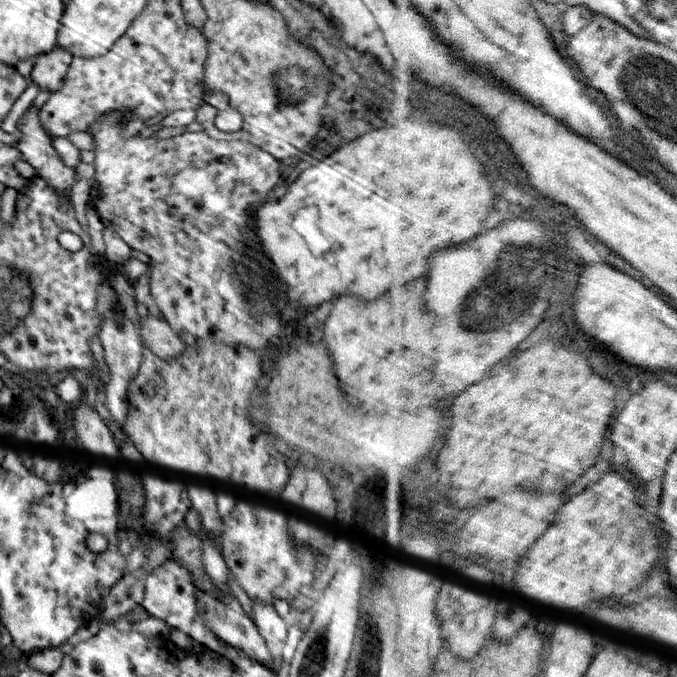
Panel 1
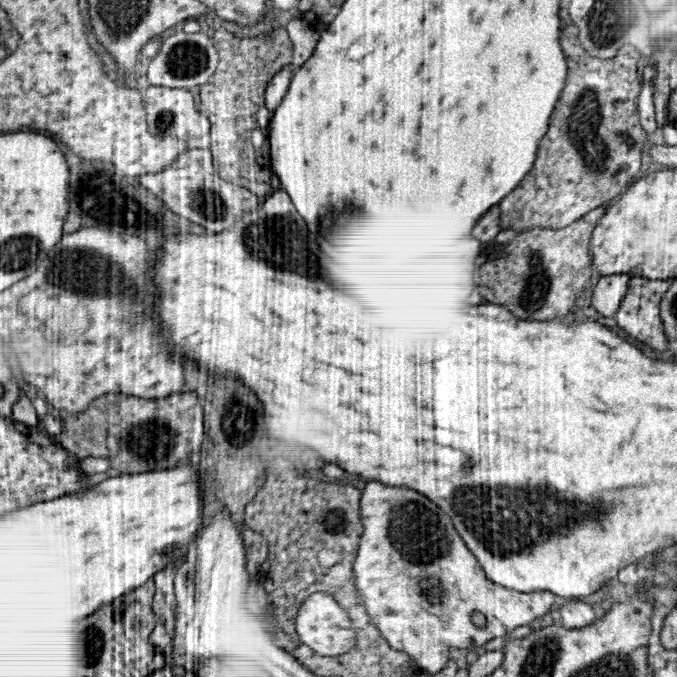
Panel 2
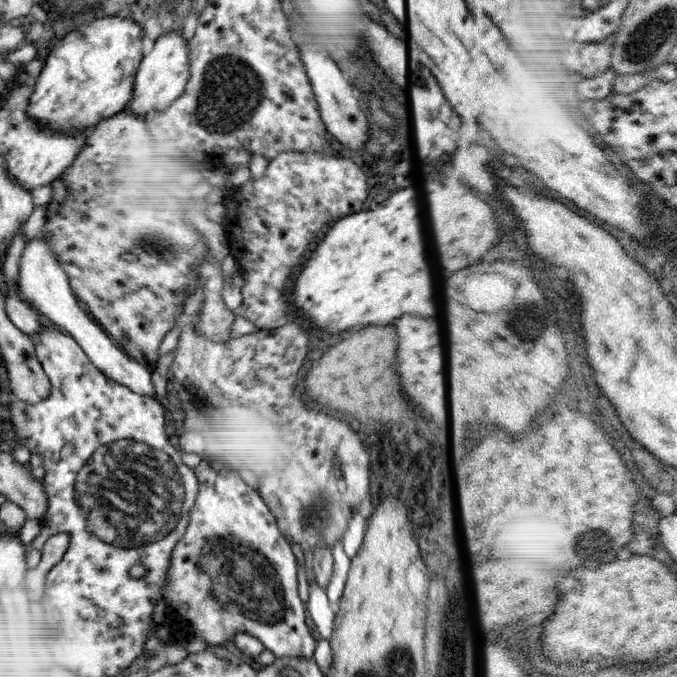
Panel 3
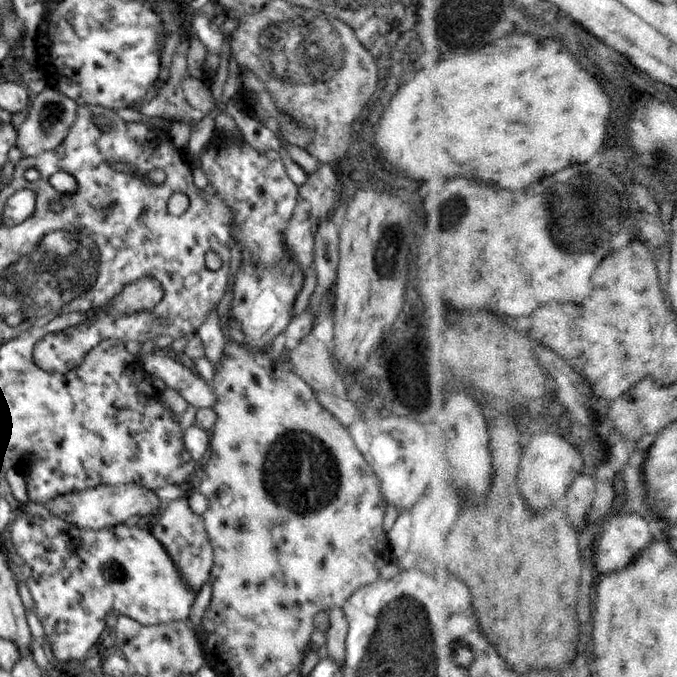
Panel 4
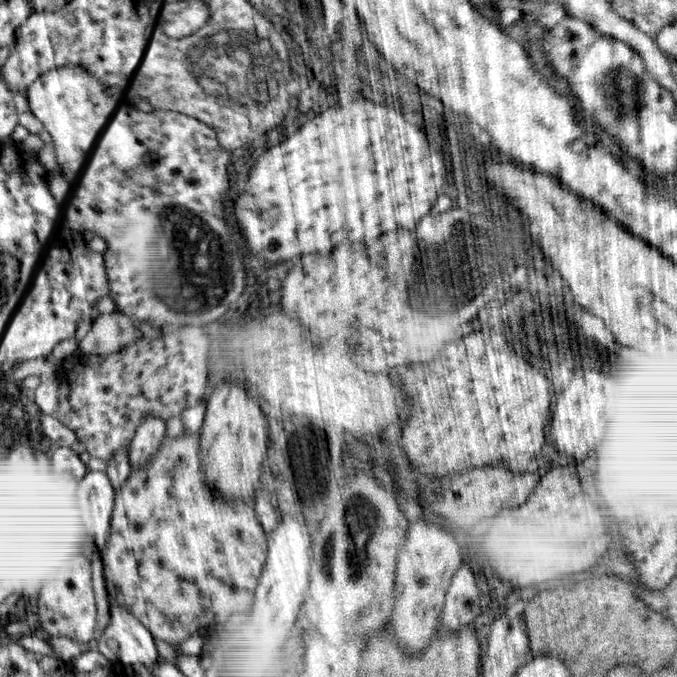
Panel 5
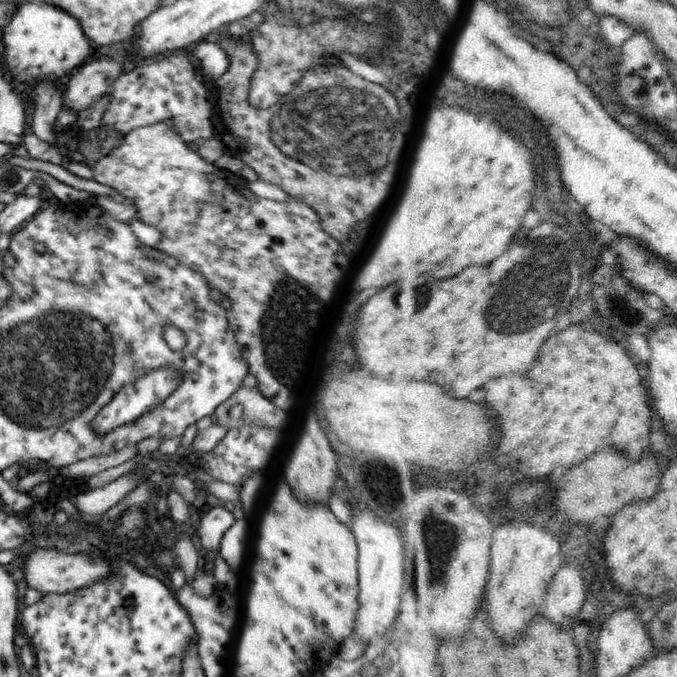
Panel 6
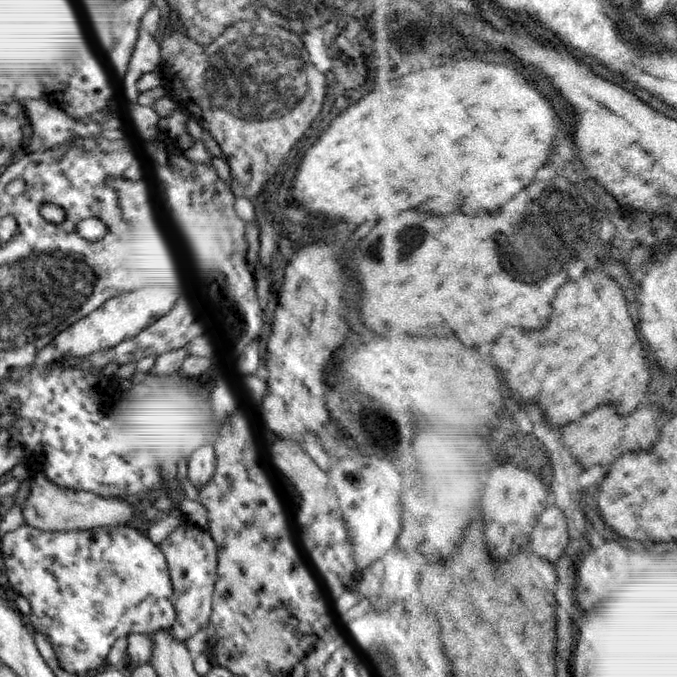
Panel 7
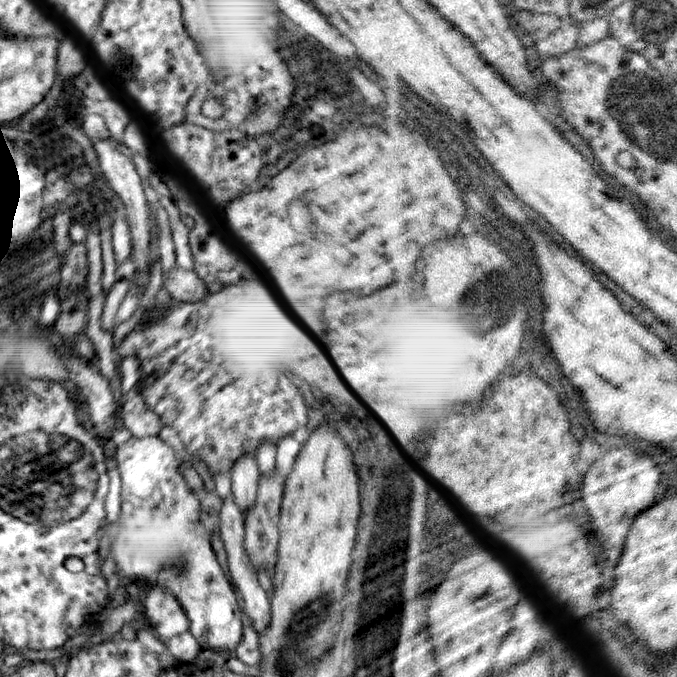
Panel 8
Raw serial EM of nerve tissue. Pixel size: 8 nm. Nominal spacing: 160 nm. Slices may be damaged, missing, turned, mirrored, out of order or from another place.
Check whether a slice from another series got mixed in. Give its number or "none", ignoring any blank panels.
2

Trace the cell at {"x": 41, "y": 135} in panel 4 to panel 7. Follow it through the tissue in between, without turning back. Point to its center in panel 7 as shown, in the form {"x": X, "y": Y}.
{"x": 51, "y": 127}

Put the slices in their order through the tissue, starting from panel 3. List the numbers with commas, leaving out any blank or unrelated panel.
3, 8, 1, 5, 6, 7, 4

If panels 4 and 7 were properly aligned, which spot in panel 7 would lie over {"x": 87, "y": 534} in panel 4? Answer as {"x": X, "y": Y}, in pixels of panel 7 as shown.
{"x": 89, "y": 549}

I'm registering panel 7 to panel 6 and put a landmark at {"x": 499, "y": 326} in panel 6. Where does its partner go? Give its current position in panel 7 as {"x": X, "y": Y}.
{"x": 496, "y": 283}

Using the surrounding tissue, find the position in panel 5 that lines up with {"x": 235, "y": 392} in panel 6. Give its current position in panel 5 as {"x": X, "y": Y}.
{"x": 105, "y": 323}

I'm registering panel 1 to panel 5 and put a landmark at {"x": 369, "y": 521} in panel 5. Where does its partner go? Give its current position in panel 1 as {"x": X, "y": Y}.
{"x": 421, "y": 545}

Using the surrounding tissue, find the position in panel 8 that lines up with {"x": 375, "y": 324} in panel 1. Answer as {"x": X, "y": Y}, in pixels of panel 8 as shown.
{"x": 382, "y": 301}

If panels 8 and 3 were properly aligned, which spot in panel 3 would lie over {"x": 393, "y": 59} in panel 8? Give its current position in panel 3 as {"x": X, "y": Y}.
{"x": 474, "y": 103}

